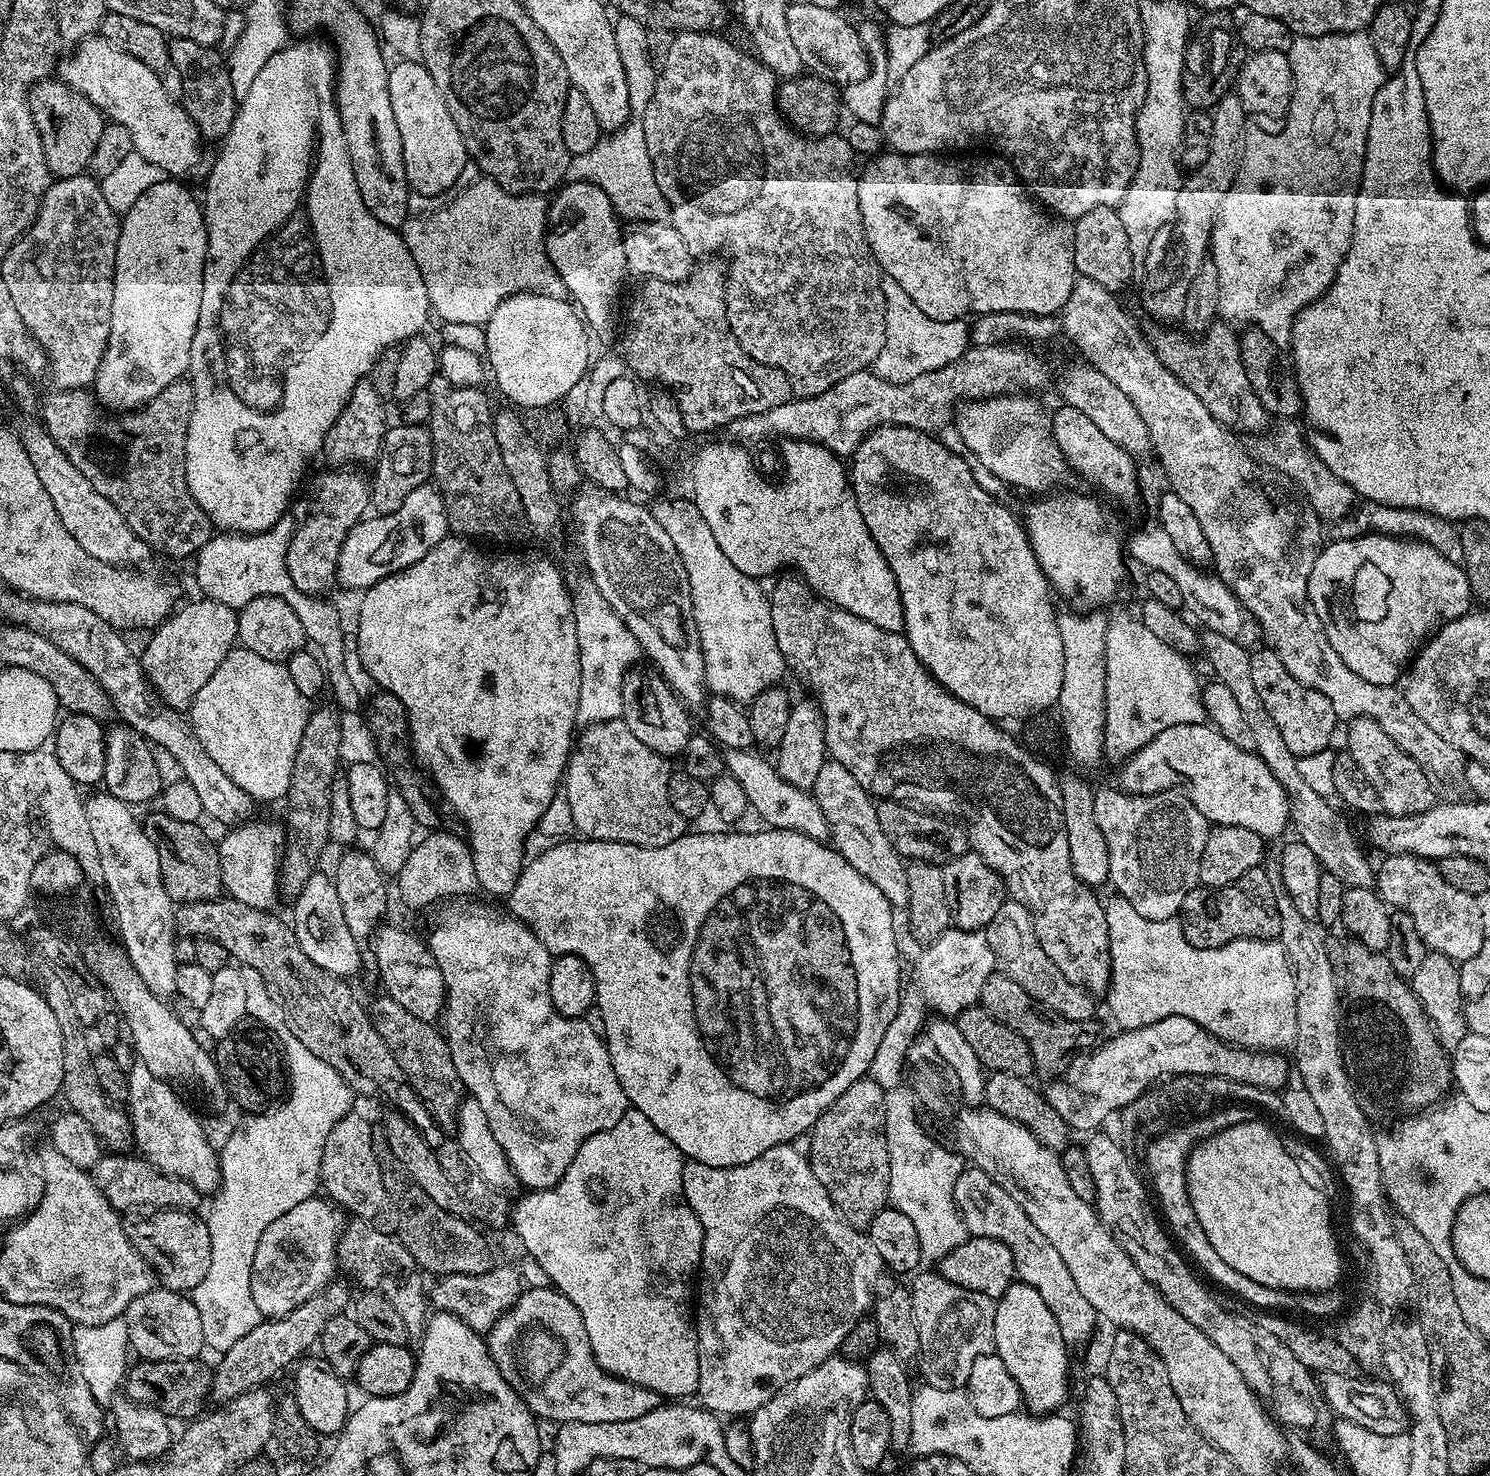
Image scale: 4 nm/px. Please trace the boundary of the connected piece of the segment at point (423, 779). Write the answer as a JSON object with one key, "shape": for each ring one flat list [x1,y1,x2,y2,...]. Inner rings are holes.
{"shape":[[383,690,377,691,367,701,366,721,369,730,373,732,373,738,376,739,379,759,383,761,390,773,391,787,398,789,405,798,406,805,410,806,410,812,421,829,435,829,441,805,438,803,438,793,431,779,426,775,424,769,416,763,416,755,412,753,412,735,408,729,406,706,402,706,402,702,398,698,394,698,394,694]]}

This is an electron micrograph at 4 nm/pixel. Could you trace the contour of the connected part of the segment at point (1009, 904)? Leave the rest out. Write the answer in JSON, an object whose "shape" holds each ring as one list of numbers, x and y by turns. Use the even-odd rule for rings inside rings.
{"shape":[[1005,899,1002,910,998,910,996,919,988,923,986,929,990,950,996,955,996,967,1006,978,1018,982,1030,998,1034,998,1049,1012,1057,1012,1071,1020,1088,1022,1093,1019,1090,1015,1090,1002,1076,1002,1076,992,1072,990,1072,984,1066,986,1066,974,1050,962,1050,958,1042,950,1038,942,1036,932,1032,929,1032,921,1029,919,1028,907,1016,900]]}

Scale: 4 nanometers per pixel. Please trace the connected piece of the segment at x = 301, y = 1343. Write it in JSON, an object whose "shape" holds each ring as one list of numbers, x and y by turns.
{"shape":[[333,1282,328,1285,324,1291,314,1294,306,1302,302,1302,302,1306,298,1306,298,1310,290,1310,290,1314,278,1316,275,1318,261,1319,258,1326,254,1326,254,1330,250,1330,250,1334,246,1334,246,1338,242,1338,238,1342,234,1342,234,1346,230,1346,228,1351,219,1357,220,1365,214,1368,212,1372,212,1387,210,1389,211,1399,227,1402,238,1398,238,1394,246,1394,251,1388,258,1388,267,1385,267,1380,272,1380,279,1374,283,1368,291,1369,309,1351,308,1348,319,1341,322,1330,326,1326,326,1322,330,1322,334,1317,341,1315,345,1311,344,1308,350,1304,350,1296,348,1300,348,1288,339,1282]]}

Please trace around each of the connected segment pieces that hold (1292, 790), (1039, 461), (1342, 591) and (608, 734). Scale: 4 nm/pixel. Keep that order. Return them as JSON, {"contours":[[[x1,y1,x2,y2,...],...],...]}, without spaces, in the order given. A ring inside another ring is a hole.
{"contours":[[[1205,629,1201,633,1201,649,1206,654,1212,670,1213,676,1219,683,1230,690,1230,694,1237,701,1241,715,1245,720,1245,725,1249,727,1250,734,1253,735,1253,751,1262,758,1278,784,1286,791,1289,809,1289,825,1293,835,1318,858,1323,871,1332,873,1345,887,1366,888,1375,885,1375,867,1371,866,1365,852,1360,848,1354,838,1347,822,1343,816,1330,804,1327,797,1313,791,1303,777,1299,775,1296,767,1297,757,1283,741,1282,734,1279,733,1278,726,1274,723,1274,718,1266,711,1266,706,1262,703,1262,698,1255,689,1254,680,1251,677,1249,649,1238,643,1234,639,1226,638,1225,635,1218,634,1217,631]],[[1005,394,1003,396,992,396,988,400,974,400,971,402,964,402,959,405,958,411,954,416,954,428,957,428,960,431,960,440,962,443,968,447,967,455,971,457,973,461,979,467,985,468,986,470,990,470,990,474,994,474,1004,485,1006,485,1009,489,1012,488,1021,488,1024,492,1036,492,1032,494,1048,494,1051,488,1056,488,1060,483,1064,480,1064,475,1069,475,1070,469,1068,466,1068,460,1062,454,1062,450,1058,446,1058,442,1052,436,1052,422,1049,416,1049,413,1044,413,1044,408,1039,404,1038,401,1035,400,1035,395,1032,394]],[[1365,534,1352,540,1333,539,1331,543,1321,547,1314,570,1310,570,1308,600,1314,606,1314,614,1318,614,1318,622,1322,622,1330,646,1338,650,1338,658,1342,658,1358,678,1371,684,1395,685,1400,671,1402,676,1429,638,1451,620,1468,615,1474,604,1468,575,1457,561,1438,554,1418,540]],[[623,718,587,725,575,737,562,781,562,794,570,802,576,832,590,840,626,842,643,848,666,846,685,836,689,821,670,806,668,764,630,731]]]}

